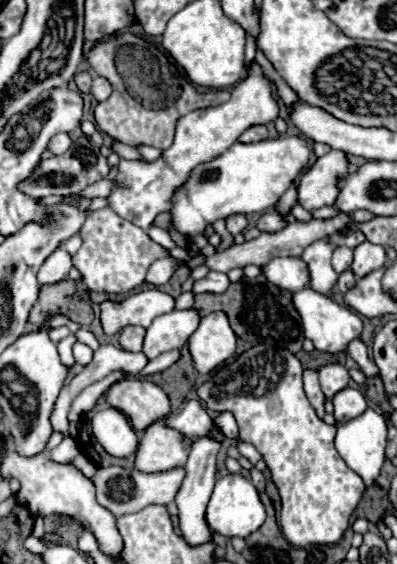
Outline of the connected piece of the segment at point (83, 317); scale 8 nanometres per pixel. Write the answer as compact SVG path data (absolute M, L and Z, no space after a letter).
M64 280L52 286L42 286L38 300L30 310L28 322L42 324L46 322L46 318L54 314L62 314L82 326L90 324L94 320L94 310L86 302L82 302L84 292L86 288L74 280Z

